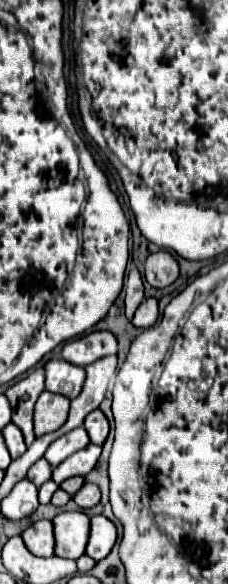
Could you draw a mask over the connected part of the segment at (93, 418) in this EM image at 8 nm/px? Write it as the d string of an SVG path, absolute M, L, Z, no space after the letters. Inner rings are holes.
M93 410L91 414L87 414L83 426L85 426L91 442L97 446L103 446L103 442L107 440L107 434L109 434L109 422L107 422L105 414L101 410Z

